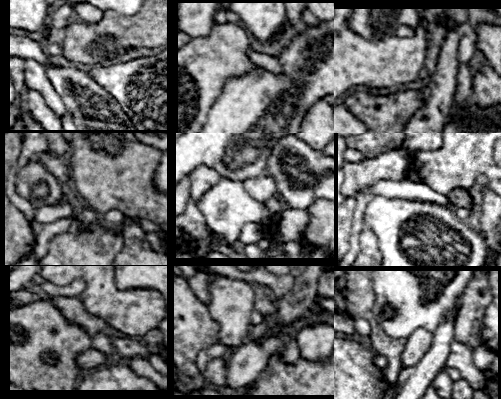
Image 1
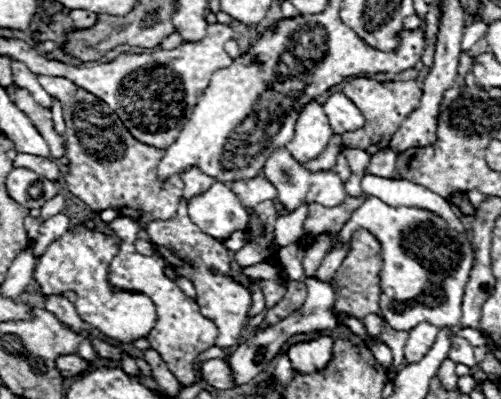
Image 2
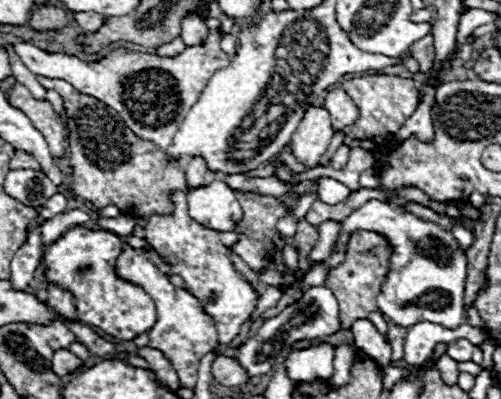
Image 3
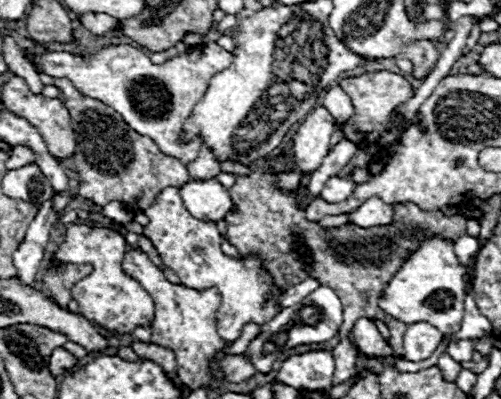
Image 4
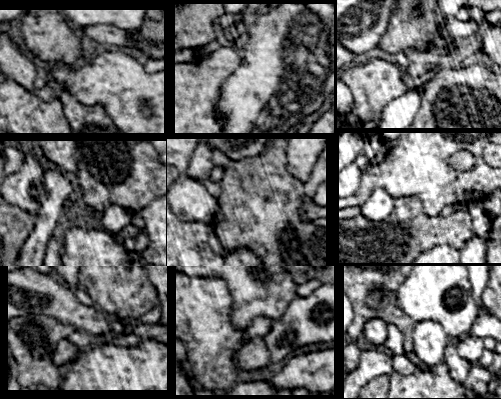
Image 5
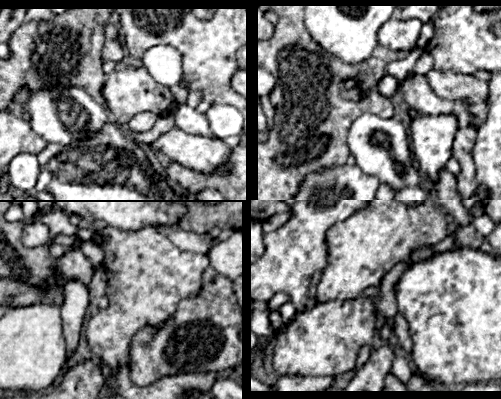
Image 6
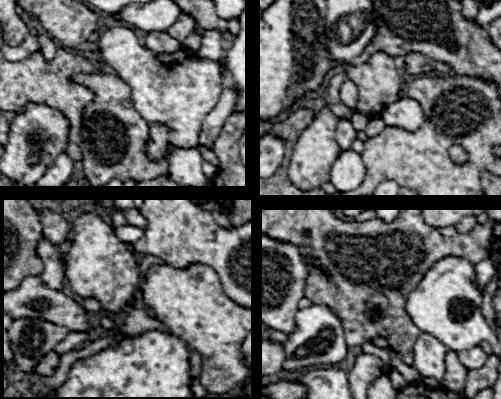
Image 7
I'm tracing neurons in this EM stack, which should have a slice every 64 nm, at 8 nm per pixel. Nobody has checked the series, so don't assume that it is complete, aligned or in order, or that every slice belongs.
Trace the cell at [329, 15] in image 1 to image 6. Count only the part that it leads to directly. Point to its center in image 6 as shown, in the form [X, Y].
[24, 170]

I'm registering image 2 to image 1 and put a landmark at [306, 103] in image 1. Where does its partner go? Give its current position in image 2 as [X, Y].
[296, 101]

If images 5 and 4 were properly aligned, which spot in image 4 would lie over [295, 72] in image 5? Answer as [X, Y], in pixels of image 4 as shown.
[288, 69]

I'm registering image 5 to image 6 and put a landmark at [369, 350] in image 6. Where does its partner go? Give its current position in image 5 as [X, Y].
[96, 305]

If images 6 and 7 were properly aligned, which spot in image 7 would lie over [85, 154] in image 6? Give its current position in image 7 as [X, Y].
[318, 35]

